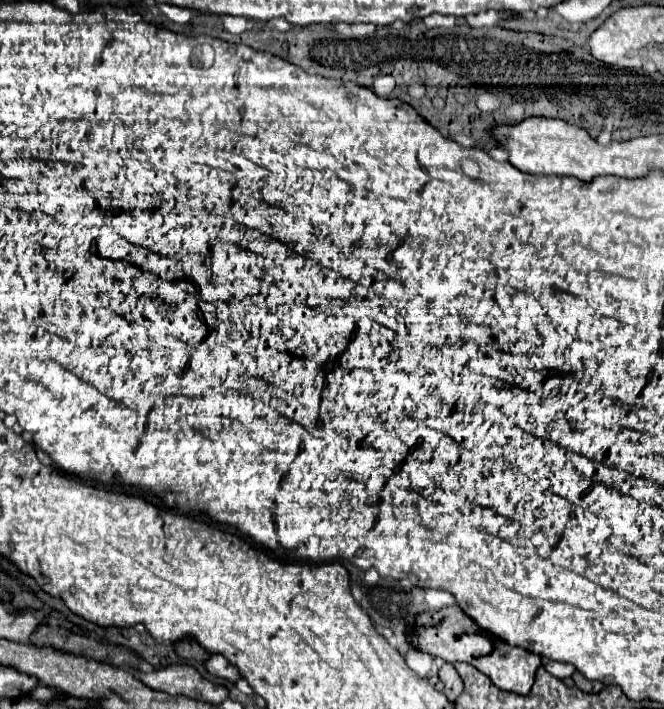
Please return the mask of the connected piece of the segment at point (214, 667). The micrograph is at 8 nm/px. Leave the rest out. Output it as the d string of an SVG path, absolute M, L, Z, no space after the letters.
M209 654L209 658L205 660L205 668L209 674L217 676L217 678L225 678L229 682L237 682L241 676L237 672L237 668L233 664L229 664L223 656L219 654Z

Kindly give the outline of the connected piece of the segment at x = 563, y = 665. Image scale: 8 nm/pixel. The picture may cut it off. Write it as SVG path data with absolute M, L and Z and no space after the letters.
M553 660L545 664L545 670L547 670L551 676L559 678L559 680L563 680L563 678L567 678L567 676L571 676L571 674L575 672L573 664L567 664L567 662L553 662Z

